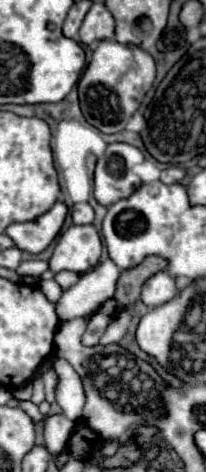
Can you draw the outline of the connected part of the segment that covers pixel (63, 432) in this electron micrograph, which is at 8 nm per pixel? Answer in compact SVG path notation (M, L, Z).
M57 413L57 415L47 415L43 423L45 423L45 429L43 429L45 447L51 455L55 455L65 447L75 421L67 419L63 413Z

